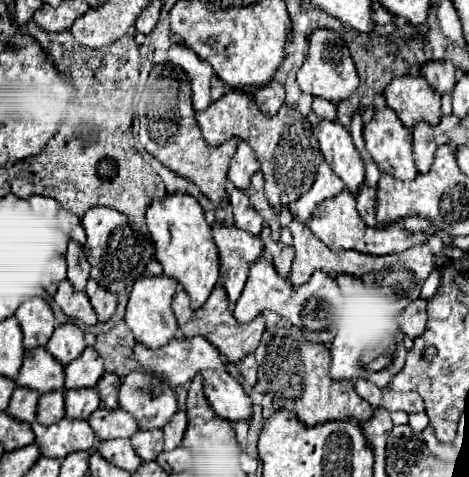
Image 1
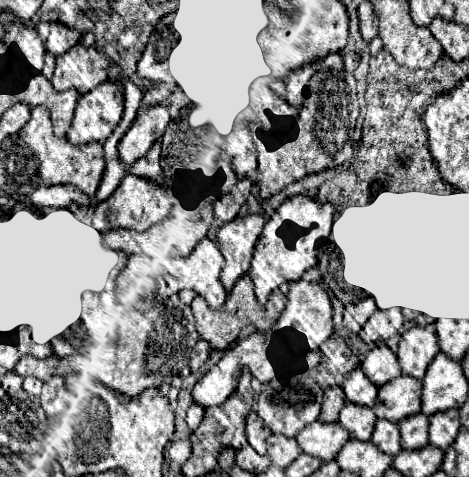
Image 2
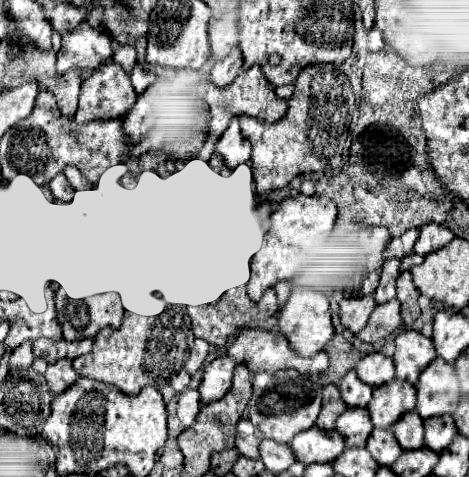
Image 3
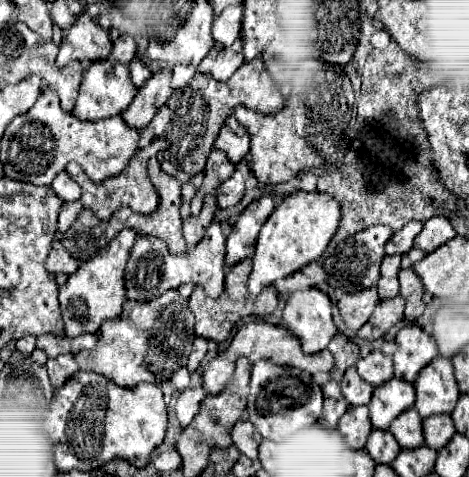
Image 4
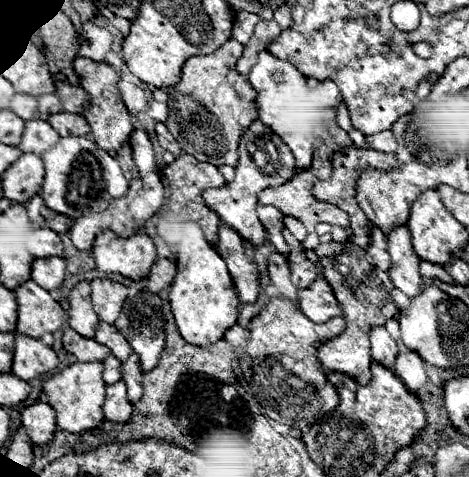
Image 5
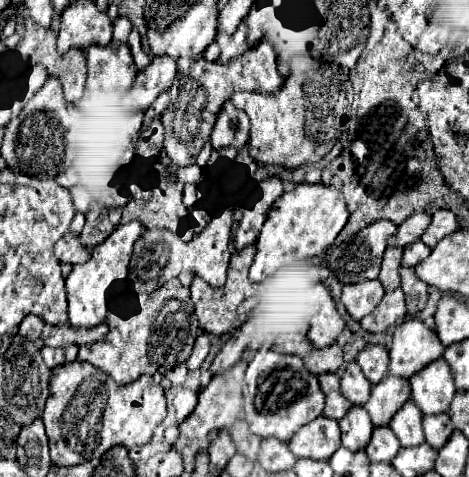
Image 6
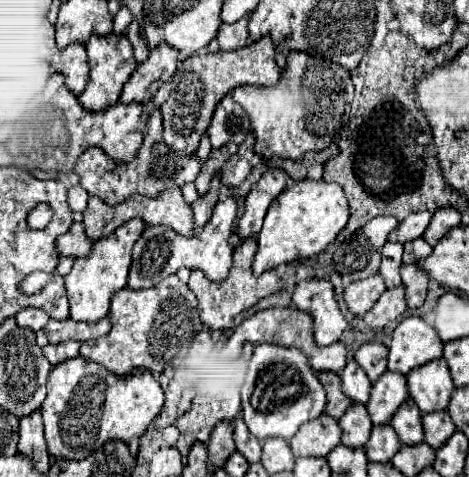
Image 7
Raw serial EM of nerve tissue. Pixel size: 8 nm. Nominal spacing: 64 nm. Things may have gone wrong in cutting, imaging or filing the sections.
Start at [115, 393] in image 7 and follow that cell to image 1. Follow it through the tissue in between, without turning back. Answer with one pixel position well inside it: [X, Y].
[331, 462]

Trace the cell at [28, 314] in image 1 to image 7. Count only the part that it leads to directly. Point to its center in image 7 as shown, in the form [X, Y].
[415, 343]

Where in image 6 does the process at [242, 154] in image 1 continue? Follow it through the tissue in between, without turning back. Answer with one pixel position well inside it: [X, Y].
[232, 130]

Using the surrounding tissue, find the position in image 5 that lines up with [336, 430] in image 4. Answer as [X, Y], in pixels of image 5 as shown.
[21, 201]

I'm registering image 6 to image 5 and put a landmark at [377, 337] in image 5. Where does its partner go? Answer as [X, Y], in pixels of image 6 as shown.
[225, 65]

